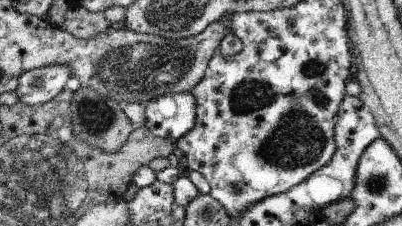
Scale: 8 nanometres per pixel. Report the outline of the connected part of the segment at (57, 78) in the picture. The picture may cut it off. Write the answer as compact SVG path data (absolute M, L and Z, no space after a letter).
M62 64L42 66L20 76L16 96L22 104L44 104L59 95L72 78L72 70Z

